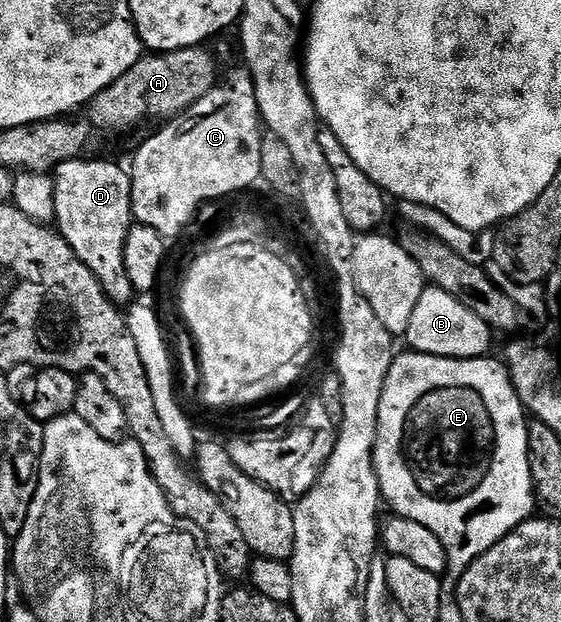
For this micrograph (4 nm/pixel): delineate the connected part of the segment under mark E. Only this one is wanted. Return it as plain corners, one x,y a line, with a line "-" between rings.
404,351
404,354
393,356
392,366
386,375
386,383
382,387
382,399
378,403
378,431
374,447
374,467
378,475
381,498
392,508
391,512
398,517
414,519
414,523
422,523
422,527
430,527
434,535
438,535
438,543
446,551
448,568
446,577
452,583
460,580
461,575
471,567
474,559
478,559
494,543
498,543
510,531
514,531
524,521
537,512
538,502
536,490
532,488
532,472
530,471
530,455
528,454
528,422
526,410
516,394
512,377
508,374
508,366
503,360
492,358
492,355
482,357
435,357
429,353

